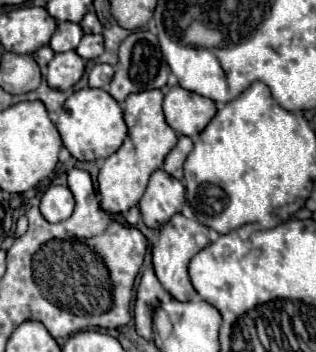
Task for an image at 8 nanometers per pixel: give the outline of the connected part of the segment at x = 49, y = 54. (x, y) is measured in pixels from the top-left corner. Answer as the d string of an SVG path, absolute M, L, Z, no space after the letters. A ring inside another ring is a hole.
M45 45L45 47L41 47L41 49L37 49L35 53L33 53L33 57L35 57L35 61L39 63L39 67L45 71L47 69L47 63L53 59L53 49L49 47L49 45Z

